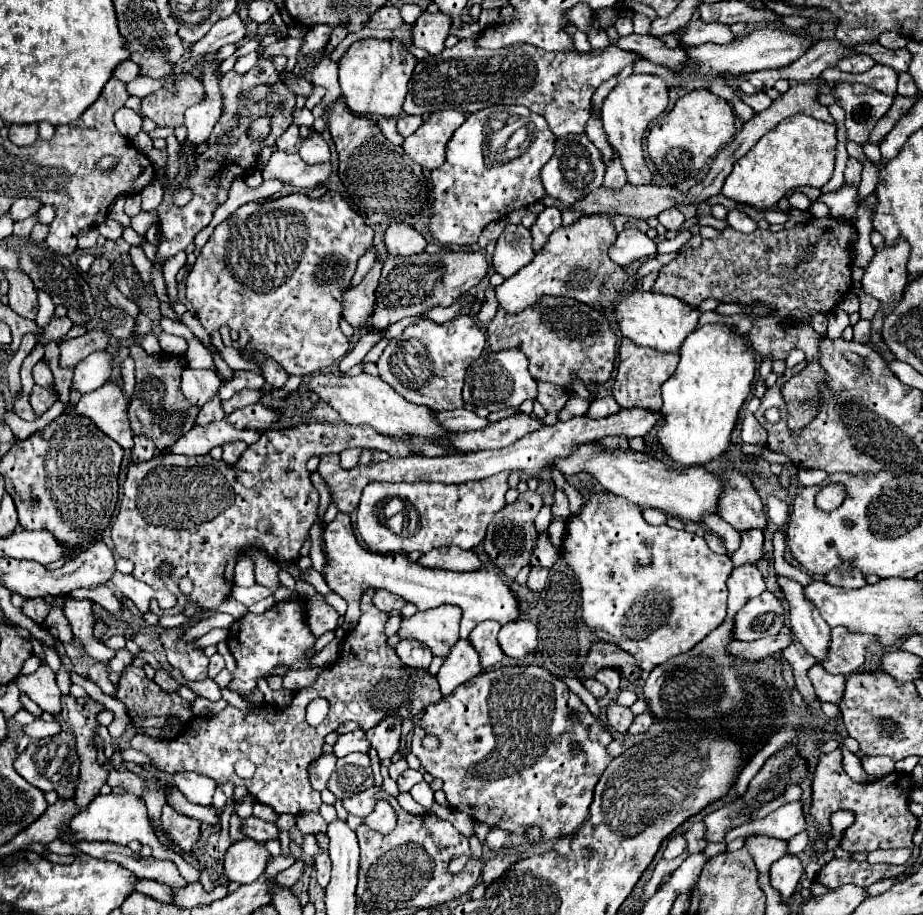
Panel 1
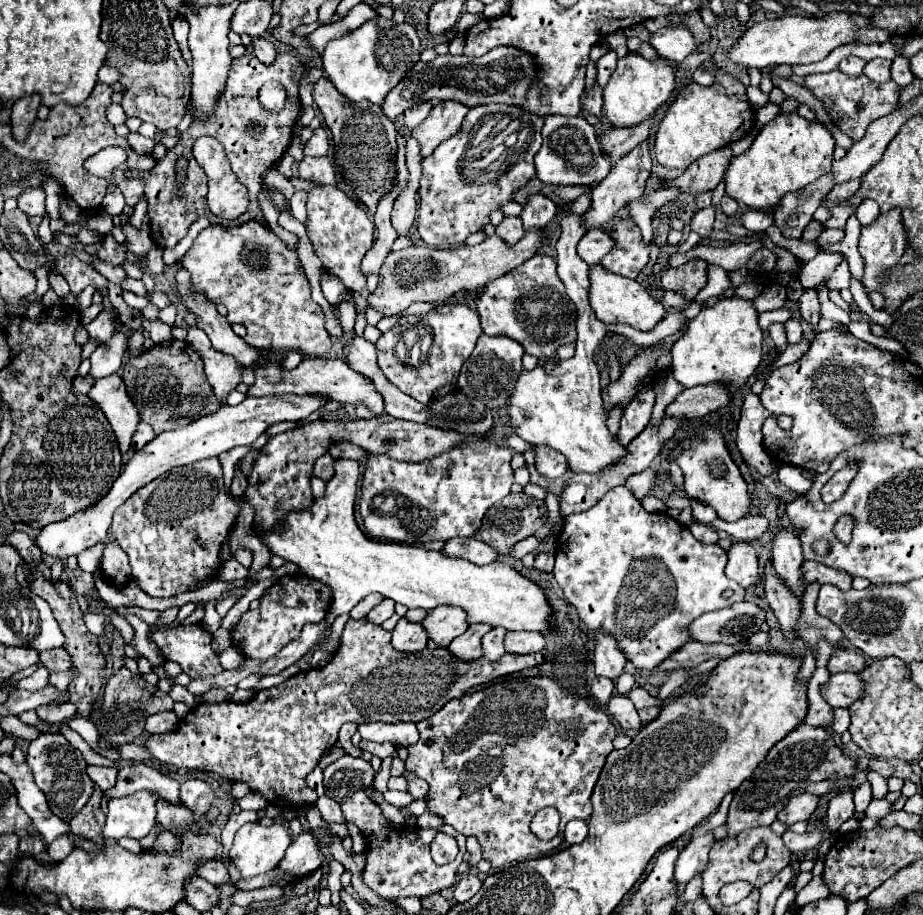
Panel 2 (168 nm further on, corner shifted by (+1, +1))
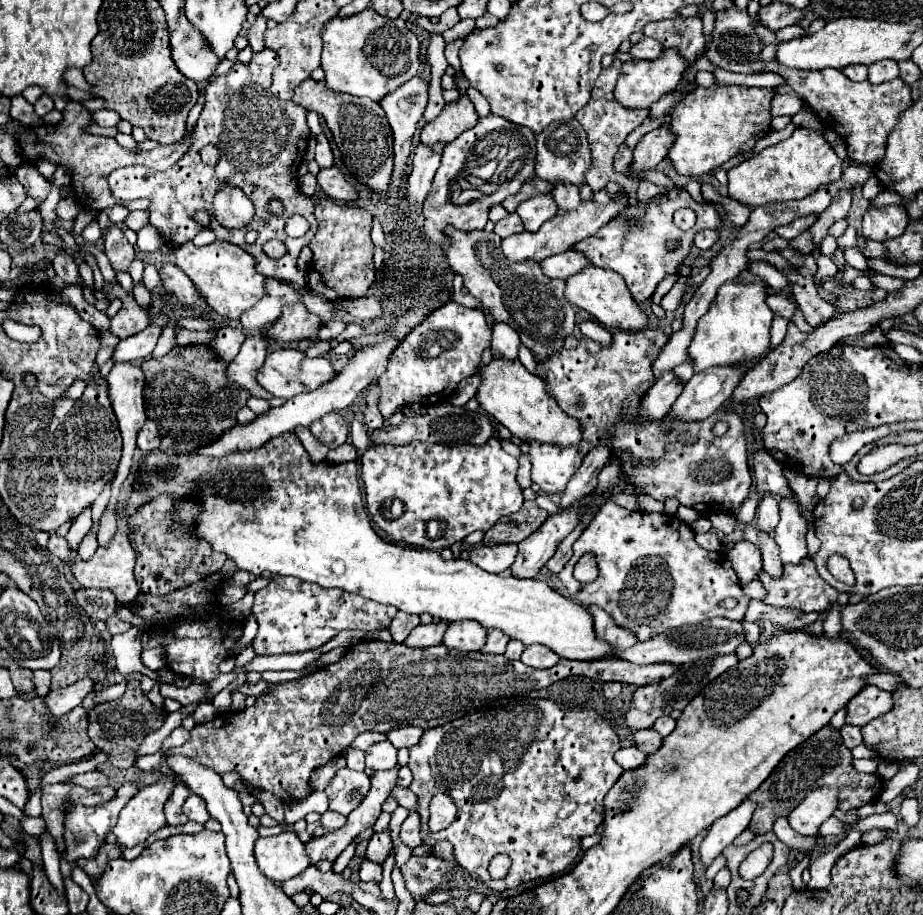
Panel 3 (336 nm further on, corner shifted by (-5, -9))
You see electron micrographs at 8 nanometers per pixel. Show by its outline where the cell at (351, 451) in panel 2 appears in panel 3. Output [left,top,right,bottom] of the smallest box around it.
[308,412,348,448]

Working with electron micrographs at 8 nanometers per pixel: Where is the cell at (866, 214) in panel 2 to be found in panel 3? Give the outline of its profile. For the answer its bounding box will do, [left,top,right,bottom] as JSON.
[872,188,902,206]

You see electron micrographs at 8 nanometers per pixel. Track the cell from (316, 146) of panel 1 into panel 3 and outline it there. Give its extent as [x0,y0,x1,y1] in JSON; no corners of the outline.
[316,134,334,168]

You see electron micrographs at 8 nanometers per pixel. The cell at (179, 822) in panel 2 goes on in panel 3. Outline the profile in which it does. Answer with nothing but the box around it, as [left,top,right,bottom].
[164,782,190,826]

